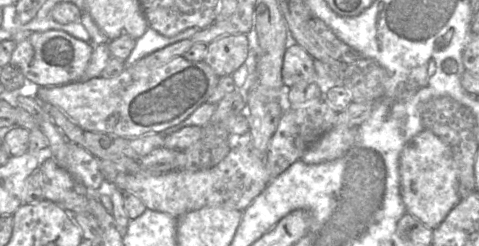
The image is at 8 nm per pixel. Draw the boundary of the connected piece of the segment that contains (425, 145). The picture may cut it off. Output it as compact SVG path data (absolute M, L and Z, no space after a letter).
M424 129L403 148L399 170L401 196L406 213L420 220L428 228L437 228L461 200L450 147L432 131Z

